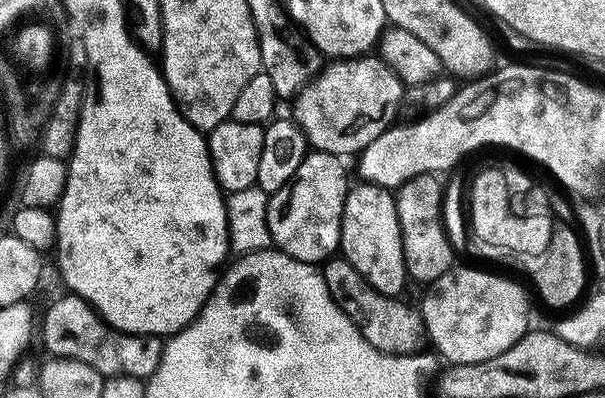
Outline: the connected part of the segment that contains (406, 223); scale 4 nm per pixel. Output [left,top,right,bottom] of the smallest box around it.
[395,172,454,286]

